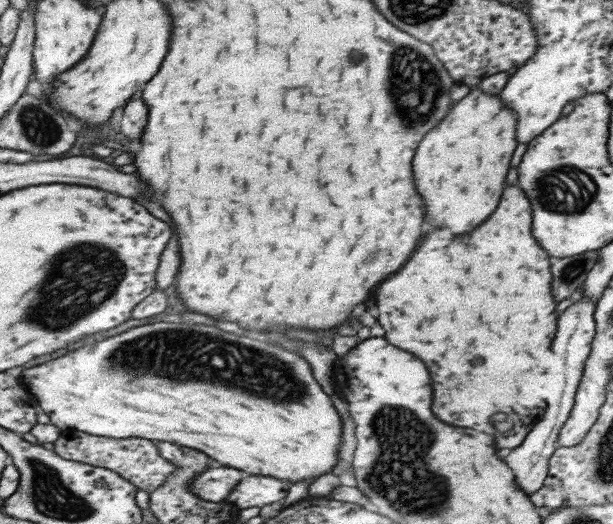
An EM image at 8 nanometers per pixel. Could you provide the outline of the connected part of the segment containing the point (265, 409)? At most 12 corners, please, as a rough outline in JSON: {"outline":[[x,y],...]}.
{"outline":[[176,319],[28,367],[62,433],[298,481],[340,419],[302,357]]}

